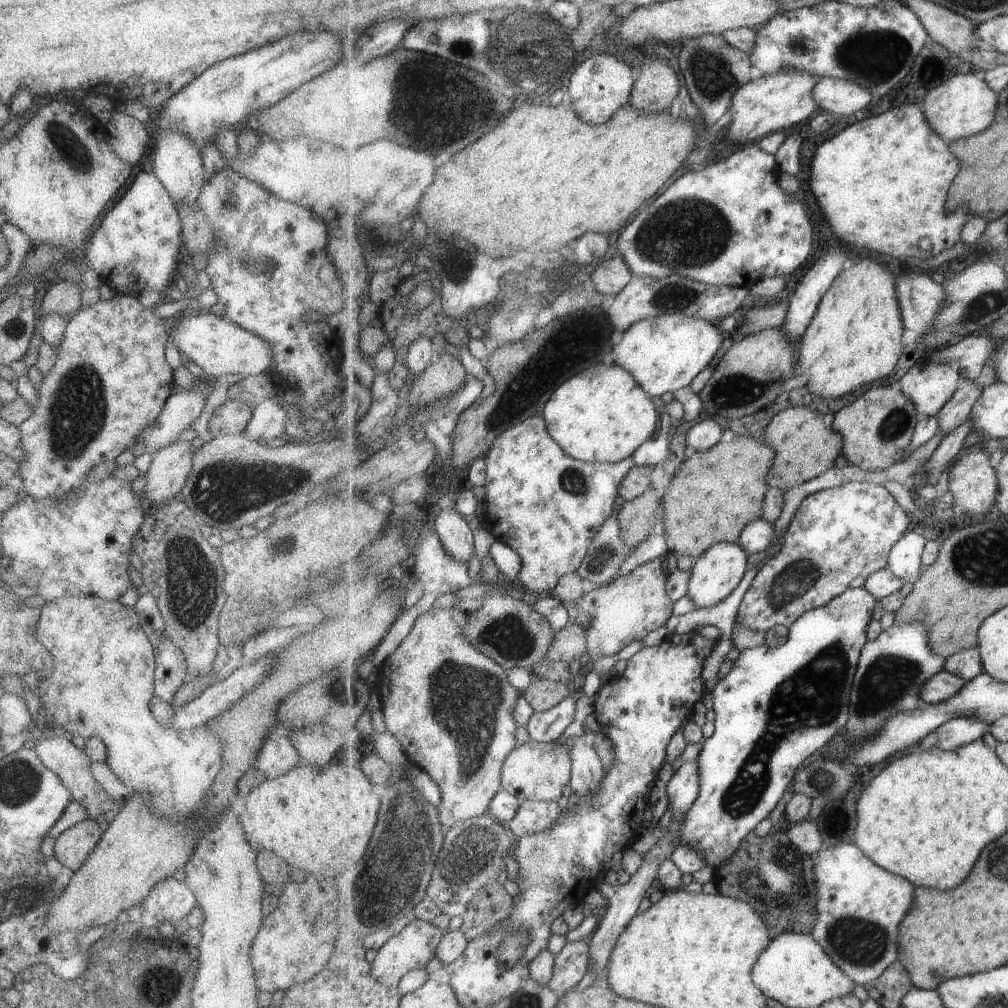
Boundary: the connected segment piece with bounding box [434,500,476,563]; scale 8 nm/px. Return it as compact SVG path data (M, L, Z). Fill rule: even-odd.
M457 501L452 508L438 514L434 528L449 554L458 561L467 563L475 554L475 534L466 516L458 509Z

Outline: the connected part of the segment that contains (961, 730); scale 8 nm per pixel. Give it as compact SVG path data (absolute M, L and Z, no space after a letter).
M957 717L934 730L920 742L917 748L919 750L940 748L944 751L952 751L981 739L981 736L988 732L989 727L989 723L981 722L980 719Z

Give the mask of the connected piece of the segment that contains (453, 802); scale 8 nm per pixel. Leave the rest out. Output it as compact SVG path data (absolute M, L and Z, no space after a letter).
M433 608L424 612L415 623L413 630L407 635L407 638L400 644L400 647L385 661L380 667L368 669L371 674L373 686L376 694L376 707L373 721L379 723L387 730L391 731L405 747L411 762L427 771L433 780L440 786L443 800L438 807L440 822L443 830L449 832L457 823L461 821L480 817L482 814L488 813L490 802L502 788L502 770L504 769L505 759L513 752L513 749L519 746L515 732L517 732L518 722L514 714L517 701L520 700L519 690L511 684L508 671L501 666L495 659L492 659L484 652L477 650L472 642L468 641L465 634L465 627L470 623L470 613L463 612L457 608Z

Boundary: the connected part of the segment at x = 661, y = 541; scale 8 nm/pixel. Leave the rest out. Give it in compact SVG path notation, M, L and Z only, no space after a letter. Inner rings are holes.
M663 529L663 532L653 532L629 555L629 558L623 562L621 568L605 584L611 584L619 577L629 574L634 568L662 557L663 554L669 552L670 548L666 530Z

